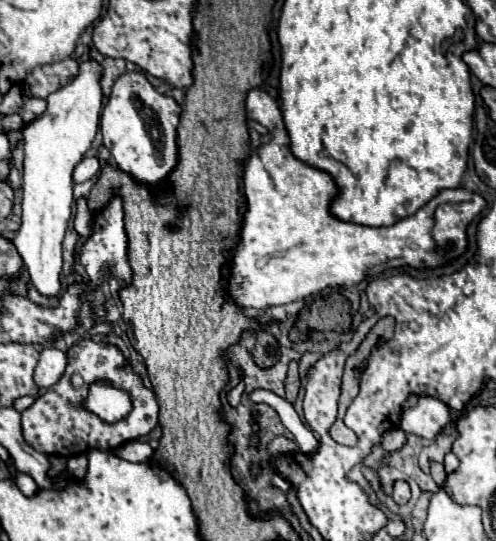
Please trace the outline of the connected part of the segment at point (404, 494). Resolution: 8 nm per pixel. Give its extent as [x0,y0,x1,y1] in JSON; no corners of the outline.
[392,481,410,505]

